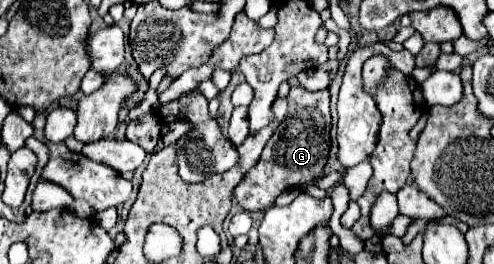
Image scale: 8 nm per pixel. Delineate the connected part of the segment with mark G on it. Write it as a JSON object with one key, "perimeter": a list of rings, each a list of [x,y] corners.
{"perimeter":[[[294,84],[290,86],[288,94],[286,120],[276,128],[274,136],[268,140],[258,164],[234,188],[234,198],[248,212],[266,210],[274,206],[274,200],[284,190],[318,180],[322,176],[328,152],[330,152],[330,94],[328,90],[310,92],[300,84]]]}

